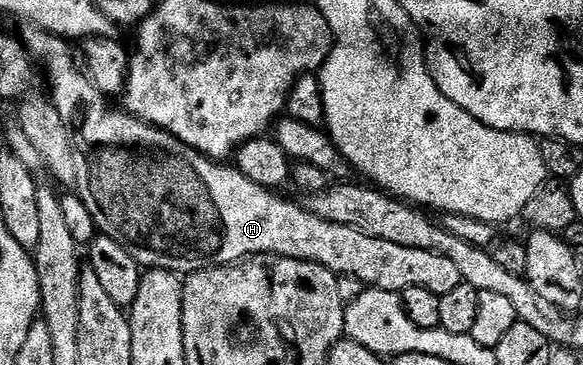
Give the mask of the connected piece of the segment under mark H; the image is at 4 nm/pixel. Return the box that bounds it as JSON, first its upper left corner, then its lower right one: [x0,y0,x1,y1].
[21,26,463,296]

